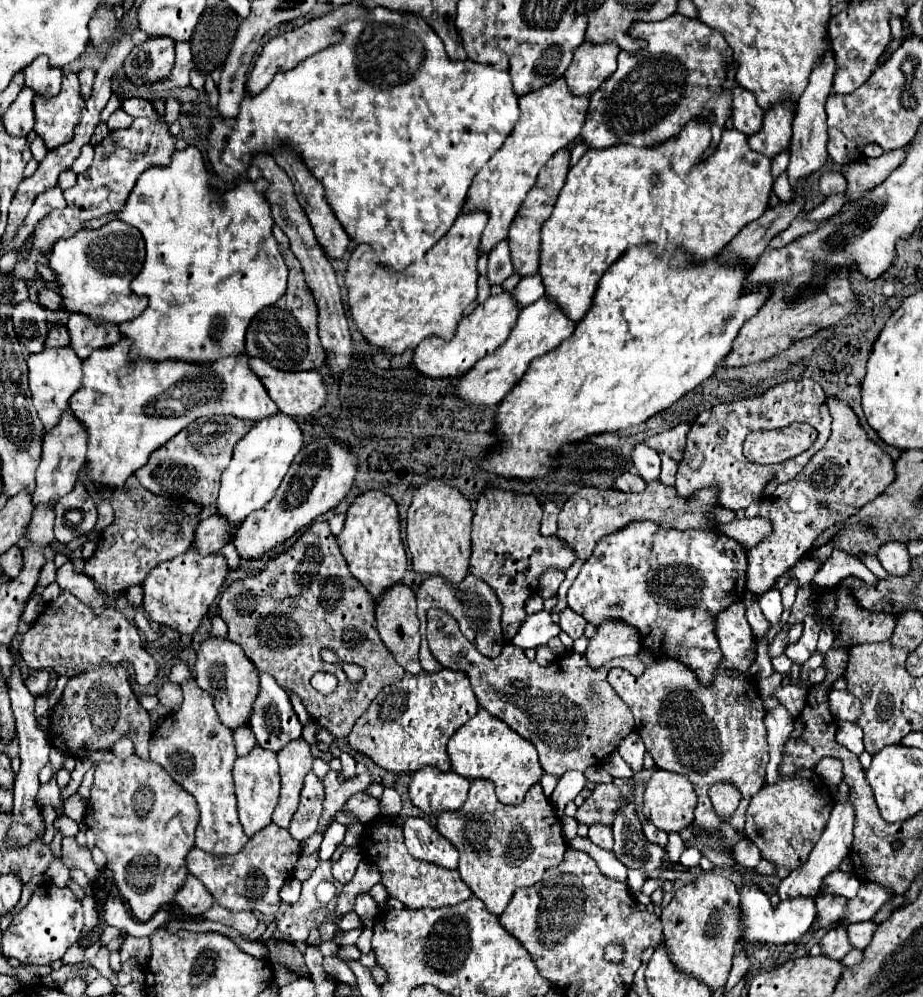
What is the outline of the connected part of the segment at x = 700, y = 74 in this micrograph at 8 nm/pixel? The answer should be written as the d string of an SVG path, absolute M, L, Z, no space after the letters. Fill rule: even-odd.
M681 13L659 23L633 23L631 35L649 43L651 57L637 57L633 69L639 73L615 71L591 95L581 139L595 149L621 143L649 147L677 135L689 119L709 111L715 117L711 125L713 145L717 145L725 119L731 113L731 93L723 89L725 61L729 59L729 47L723 37L699 19L689 19Z

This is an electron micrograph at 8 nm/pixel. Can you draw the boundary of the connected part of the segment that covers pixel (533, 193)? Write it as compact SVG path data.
M559 149L549 161L547 165L541 169L537 183L533 185L533 189L527 193L525 203L521 205L521 209L517 211L511 229L509 229L509 247L511 247L511 259L513 259L513 267L515 273L527 277L539 271L539 255L541 255L541 227L543 223L551 217L551 211L555 207L555 199L567 179L569 173L569 161L571 161L571 151L569 149Z

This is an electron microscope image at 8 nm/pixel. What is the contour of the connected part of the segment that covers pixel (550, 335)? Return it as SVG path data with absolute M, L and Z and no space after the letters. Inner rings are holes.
M547 295L537 299L535 303L523 307L517 325L513 327L511 335L507 337L507 341L503 345L499 345L491 355L483 357L483 361L479 361L459 383L457 387L457 395L463 397L465 401L469 401L475 407L483 407L483 405L495 405L499 403L517 383L519 379L525 375L525 371L529 369L531 361L535 357L545 355L547 351L555 349L561 341L569 339L575 333L577 323L571 321L563 309L559 307L557 301L549 299Z

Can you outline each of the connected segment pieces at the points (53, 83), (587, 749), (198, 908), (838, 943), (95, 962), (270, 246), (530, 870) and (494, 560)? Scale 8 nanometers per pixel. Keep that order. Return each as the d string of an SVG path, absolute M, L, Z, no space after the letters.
M45 55L35 59L29 67L25 67L25 85L37 93L43 93L45 97L53 97L59 93L63 77L63 69L51 67Z
M431 609L427 611L427 641L433 657L449 669L459 669L469 675L469 681L473 685L473 691L477 695L477 701L481 707L485 707L491 715L503 719L513 731L517 731L521 737L531 741L539 751L539 761L545 773L563 775L569 769L585 771L591 765L603 765L607 755L611 755L619 741L635 729L635 720L631 709L619 699L615 689L607 683L607 673L613 667L621 667L629 671L631 675L641 675L645 671L645 665L641 659L635 657L619 657L611 659L611 663L603 665L601 669L591 669L585 661L585 655L581 653L567 653L557 659L557 663L551 663L549 667L541 667L535 661L527 659L525 653L515 645L505 645L501 655L495 659L487 659L473 647L465 635L459 629L459 623L447 615L445 611Z
M189 873L187 879L185 879L185 883L181 885L181 889L175 893L175 903L185 913L195 915L195 913L205 913L213 905L213 897L203 887L203 883Z
M845 925L829 929L819 943L823 947L823 953L829 955L831 959L843 959L853 949L851 941L847 939L847 927Z
M103 947L95 959L83 961L83 965L85 965L85 969L87 969L89 965L93 965L103 977L109 977L109 975L111 975L111 967L109 967L109 951L107 951L107 947Z
M195 145L173 151L171 163L165 167L149 167L137 179L119 219L143 233L147 255L141 273L131 283L137 295L147 295L149 305L139 317L119 325L121 335L133 339L131 359L181 359L207 363L227 355L243 353L245 331L249 321L263 307L275 305L287 289L287 265L273 237L271 209L263 199L263 179L239 181L225 193L217 193L211 185L211 173L203 155Z
M475 779L471 781L469 797L459 811L439 813L437 831L459 851L457 871L461 879L495 915L503 913L517 887L535 885L541 881L545 869L559 865L569 847L563 837L561 819L555 815L555 807L545 797L539 783L527 791L523 803L503 805L499 803L491 781Z
M487 487L483 495L477 499L471 523L471 541L473 553L469 561L469 573L481 577L499 597L503 605L501 627L505 639L511 639L525 619L525 601L537 593L539 575L549 567L557 567L561 571L569 569L577 555L575 551L563 543L557 535L545 537L539 535L543 507L535 495L505 491L499 487Z

